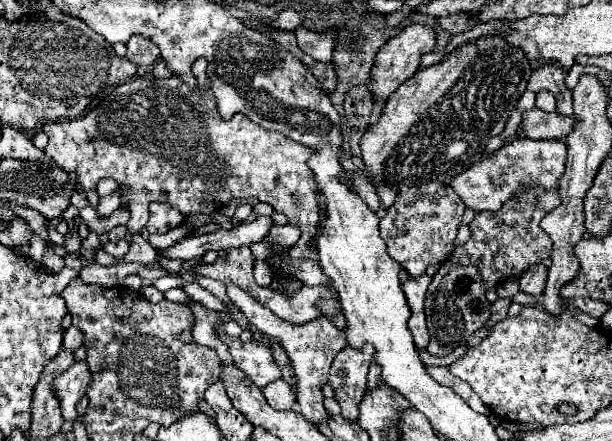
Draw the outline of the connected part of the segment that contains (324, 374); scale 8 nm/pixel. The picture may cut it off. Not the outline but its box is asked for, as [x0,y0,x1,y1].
[226,284,344,424]

